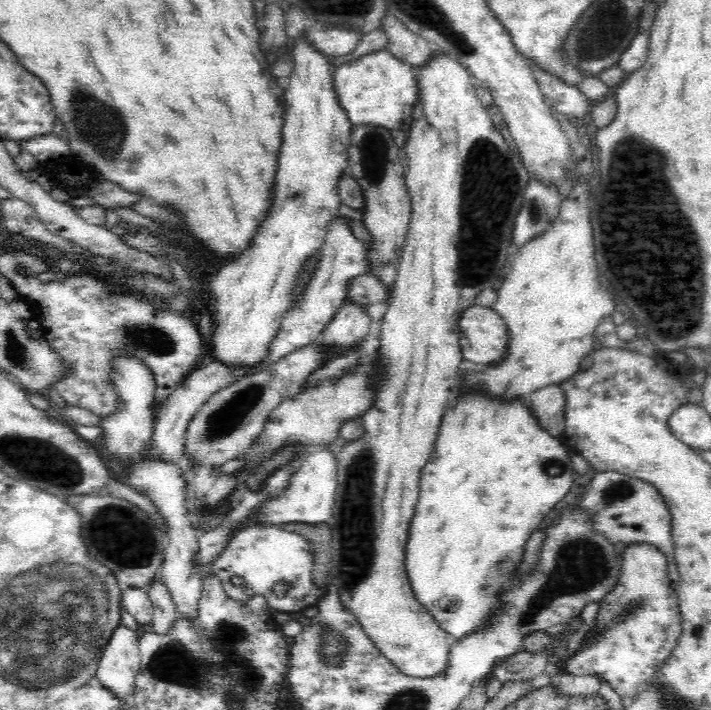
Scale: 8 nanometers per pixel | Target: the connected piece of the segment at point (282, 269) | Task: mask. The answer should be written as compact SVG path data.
M301 35L293 43L294 70L289 74L290 82L283 94L284 124L282 128L282 146L278 152L278 170L272 191L272 207L266 221L257 230L251 246L240 256L230 259L228 264L212 278L210 290L216 303L210 309L212 324L206 330L206 341L211 347L213 360L227 366L250 368L258 366L268 358L271 343L282 326L284 314L293 304L293 288L300 280L300 272L308 257L314 256L325 242L332 222L339 218L341 203L338 194L338 180L348 168L347 150L351 147L353 124L346 110L340 106L334 89L335 67L332 56L318 51L308 39Z

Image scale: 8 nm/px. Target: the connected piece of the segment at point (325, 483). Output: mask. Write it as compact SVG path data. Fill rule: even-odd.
M329 449L313 450L293 464L288 488L257 506L255 520L261 524L284 524L284 522L306 522L324 524L333 518L333 506L337 495L337 455Z

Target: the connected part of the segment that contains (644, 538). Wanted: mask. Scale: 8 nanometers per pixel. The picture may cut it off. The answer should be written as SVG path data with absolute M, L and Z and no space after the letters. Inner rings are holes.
M616 471L596 472L591 480L577 506L590 511L594 531L610 539L614 545L617 542L623 542L626 546L650 543L658 547L666 555L669 578L677 582L681 576L674 558L672 517L657 488L642 479Z

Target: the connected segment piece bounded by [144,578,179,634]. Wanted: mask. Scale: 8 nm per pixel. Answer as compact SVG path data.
M154 578L150 584L146 584L144 590L153 604L150 630L156 634L166 634L174 626L176 618L179 618L177 606L166 586L157 578Z

